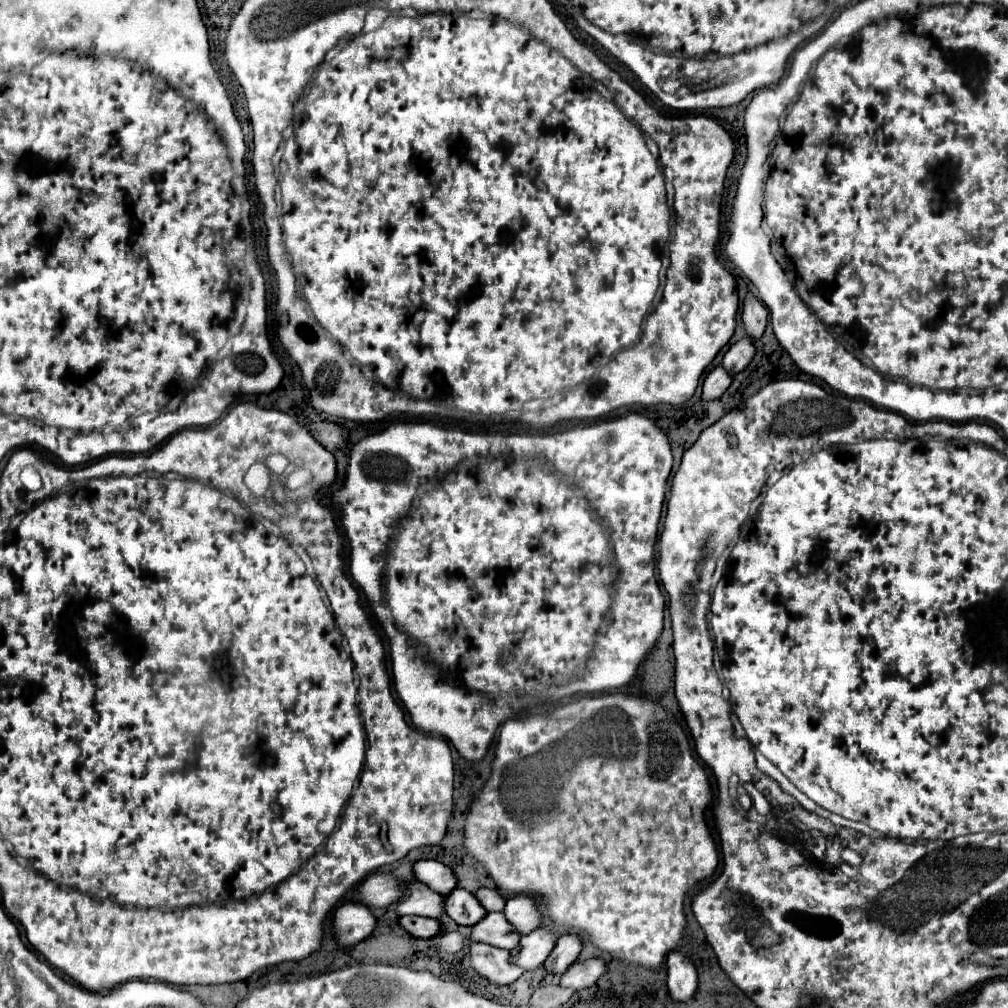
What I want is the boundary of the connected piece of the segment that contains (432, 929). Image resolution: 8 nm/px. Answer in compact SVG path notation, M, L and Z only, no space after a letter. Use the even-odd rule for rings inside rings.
M401 916L399 924L415 938L433 938L441 932L441 924L433 918L421 918L421 916Z

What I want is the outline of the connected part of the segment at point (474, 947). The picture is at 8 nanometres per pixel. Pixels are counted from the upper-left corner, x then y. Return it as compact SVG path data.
M471 944L469 956L473 970L493 984L511 984L523 974L521 968L509 964L509 950L493 948L489 944Z

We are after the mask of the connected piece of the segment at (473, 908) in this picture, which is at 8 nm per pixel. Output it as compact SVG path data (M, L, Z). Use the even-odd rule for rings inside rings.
M455 888L445 898L445 912L451 916L451 920L455 920L461 926L473 926L477 924L477 920L481 920L481 916L487 914L481 908L481 904L477 904L475 896L461 888Z

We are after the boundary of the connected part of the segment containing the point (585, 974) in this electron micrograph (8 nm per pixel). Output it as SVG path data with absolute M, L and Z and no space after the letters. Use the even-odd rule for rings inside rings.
M591 958L585 962L575 962L559 980L559 986L583 990L593 986L605 974L605 964L599 958Z

